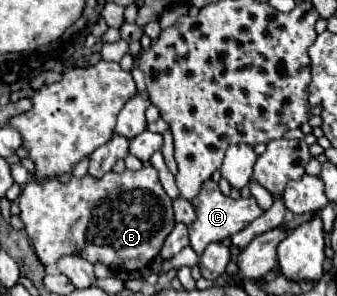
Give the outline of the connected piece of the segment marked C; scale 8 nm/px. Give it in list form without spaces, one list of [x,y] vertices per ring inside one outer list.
[[[206,180],[202,184],[202,190],[192,200],[192,206],[196,210],[196,222],[192,222],[188,226],[188,230],[190,230],[190,246],[194,248],[196,254],[202,254],[208,244],[222,242],[224,238],[230,238],[232,234],[244,230],[252,220],[256,220],[258,216],[264,214],[264,210],[258,206],[254,196],[234,200],[230,196],[224,196],[218,188],[218,182],[214,182],[214,180]]]

